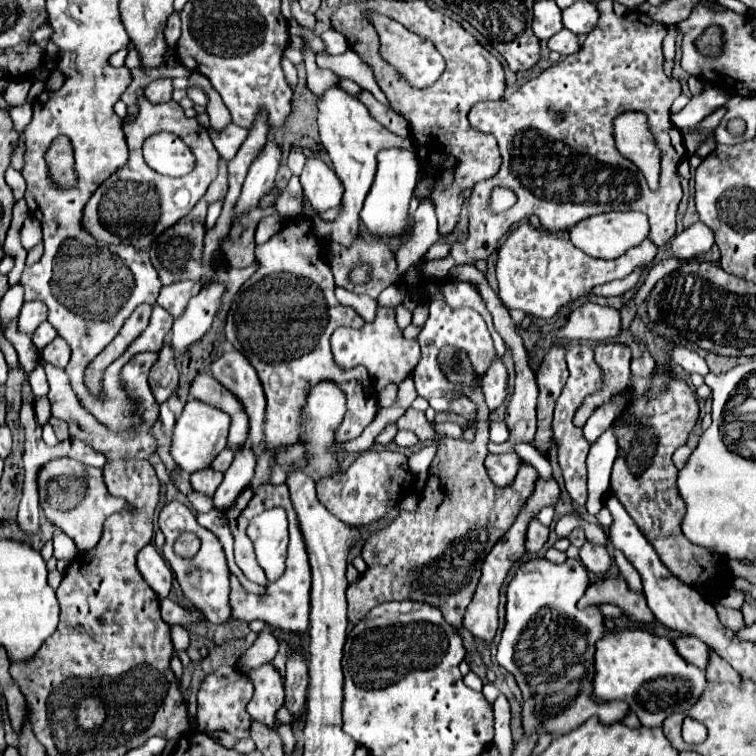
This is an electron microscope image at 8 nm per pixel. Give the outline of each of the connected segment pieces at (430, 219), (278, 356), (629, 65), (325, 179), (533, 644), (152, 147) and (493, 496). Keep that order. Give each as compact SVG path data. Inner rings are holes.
M422 199L414 213L414 229L410 229L410 237L404 237L402 245L396 251L398 273L404 273L414 261L420 261L432 243L438 239L438 221L434 213L434 205L430 199Z
M306 217L284 223L284 231L256 247L260 269L240 287L226 315L224 337L252 363L264 385L268 399L266 439L272 449L282 449L298 441L306 393L310 385L322 379L338 381L348 397L348 413L338 429L342 443L356 439L374 421L378 411L378 395L366 369L342 369L330 353L330 335L338 327L360 329L364 319L352 307L340 305L334 297L334 275L330 267L322 263L320 249L322 243L314 237L310 219L308 235Z
M602 1L598 7L598 23L584 39L584 45L578 53L568 55L560 63L554 63L552 67L544 69L538 77L526 81L518 91L514 91L510 97L502 97L498 101L484 101L470 109L468 119L470 125L478 131L492 133L498 141L500 153L502 153L502 165L496 177L474 185L472 199L470 199L470 237L454 245L450 255L438 261L426 261L422 265L422 277L428 281L440 281L446 279L446 273L454 265L476 265L480 259L488 259L492 251L496 251L500 239L510 231L510 227L530 215L536 215L542 225L552 231L568 231L578 221L604 213L604 211L626 211L636 209L648 215L650 219L650 239L660 247L666 245L676 235L676 209L682 199L682 187L678 179L678 163L686 155L682 133L672 125L670 121L670 105L680 95L680 83L674 79L668 79L662 71L664 57L662 57L662 39L666 37L666 25L660 25L652 17L648 17L642 11L628 11L626 15L618 17L612 11L610 1ZM624 111L642 111L648 115L650 127L654 129L654 137L658 137L658 143L662 145L662 189L658 193L650 193L642 173L626 161L614 147L612 137L612 119L618 113ZM494 187L506 187L514 191L518 197L516 203L502 211L494 213L490 211L490 189Z
M314 155L308 157L306 169L300 175L300 183L306 199L318 213L336 209L342 201L342 183L338 181L334 169Z
M538 557L522 563L506 589L506 625L498 645L496 661L500 667L508 669L514 675L522 691L524 729L540 731L540 727L544 727L550 733L568 733L590 717L598 717L600 723L612 725L616 721L622 721L630 711L626 703L592 701L594 643L604 635L604 617L598 605L590 605L584 611L576 609L576 603L586 593L588 585L588 571L580 561L566 559L562 565L556 565L544 557Z
M156 133L146 139L144 145L146 163L168 177L188 175L196 167L196 157L188 145L174 133Z
M482 384L476 389L472 389L470 385L462 385L468 393L468 398L478 405L478 415L476 418L477 425L483 425L483 430L477 430L473 441L464 441L464 439L450 439L450 437L442 437L438 443L438 451L436 457L430 465L430 477L428 483L424 487L422 493L422 501L416 513L406 513L400 511L400 521L392 521L386 529L372 533L362 549L362 557L368 563L368 571L360 577L358 583L352 583L346 591L348 597L348 619L352 623L358 623L372 607L384 603L384 601L422 601L422 603L430 603L434 607L438 607L444 613L444 619L458 627L462 617L464 617L464 609L470 603L470 597L474 595L478 577L480 577L480 565L486 557L486 553L496 545L496 541L512 527L512 523L516 521L518 513L522 511L522 507L526 505L526 501L530 499L530 495L534 493L536 481L538 481L538 471L522 461L518 475L514 477L514 481L506 487L498 487L490 481L486 469L484 469L484 459L488 452L489 443L489 411L484 401L482 393Z

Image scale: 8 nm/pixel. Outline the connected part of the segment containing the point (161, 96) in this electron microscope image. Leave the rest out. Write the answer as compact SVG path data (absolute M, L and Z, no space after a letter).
M156 79L152 81L146 89L144 89L144 97L150 101L150 103L164 103L164 101L170 101L172 99L172 79Z

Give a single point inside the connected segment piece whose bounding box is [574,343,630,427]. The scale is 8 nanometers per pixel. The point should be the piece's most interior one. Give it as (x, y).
(614, 360)

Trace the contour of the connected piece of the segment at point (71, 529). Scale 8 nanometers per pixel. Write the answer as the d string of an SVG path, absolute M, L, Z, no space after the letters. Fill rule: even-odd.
M68 457L50 461L38 471L38 493L40 493L40 507L44 509L48 521L52 521L58 529L62 529L68 537L76 541L78 553L86 553L94 549L96 543L100 541L104 521L112 513L126 507L122 499L112 497L108 493L102 479L102 469L86 467L86 465L76 467L76 461ZM88 471L91 471L90 477Z

